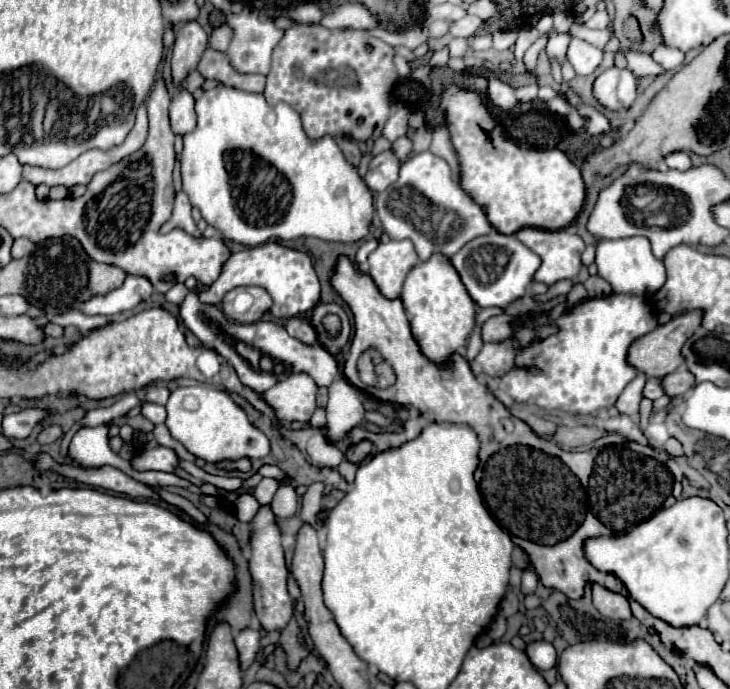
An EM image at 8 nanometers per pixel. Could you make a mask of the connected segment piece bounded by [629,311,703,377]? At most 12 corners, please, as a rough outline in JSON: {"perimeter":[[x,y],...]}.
{"perimeter":[[701,311],[673,317],[639,337],[629,363],[665,377],[685,363],[681,349]]}

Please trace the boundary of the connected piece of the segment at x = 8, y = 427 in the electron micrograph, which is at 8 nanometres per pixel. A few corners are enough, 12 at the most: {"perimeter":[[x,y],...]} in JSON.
{"perimeter":[[27,407],[3,419],[3,435],[25,439],[49,415]]}

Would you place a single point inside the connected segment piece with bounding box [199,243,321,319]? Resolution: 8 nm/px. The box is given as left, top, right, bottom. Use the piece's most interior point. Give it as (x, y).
(287, 275)

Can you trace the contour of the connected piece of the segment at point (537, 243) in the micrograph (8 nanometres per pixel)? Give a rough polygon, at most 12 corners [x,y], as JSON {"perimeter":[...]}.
{"perimeter":[[521,229],[541,259],[535,281],[553,285],[581,269],[585,243],[567,231]]}

